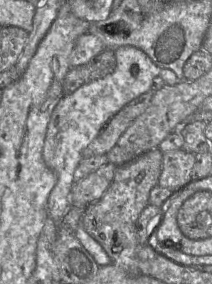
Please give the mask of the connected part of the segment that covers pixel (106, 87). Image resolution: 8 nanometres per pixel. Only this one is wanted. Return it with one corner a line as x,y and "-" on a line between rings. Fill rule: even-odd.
121,46
114,50
115,70
104,78
84,83
72,94
64,95
54,108
44,142
43,158
57,176
57,183
48,198
48,216
59,223
70,205
70,191
74,184
74,171
83,158
84,149
99,134
104,125
126,104
151,90
159,68
142,50

